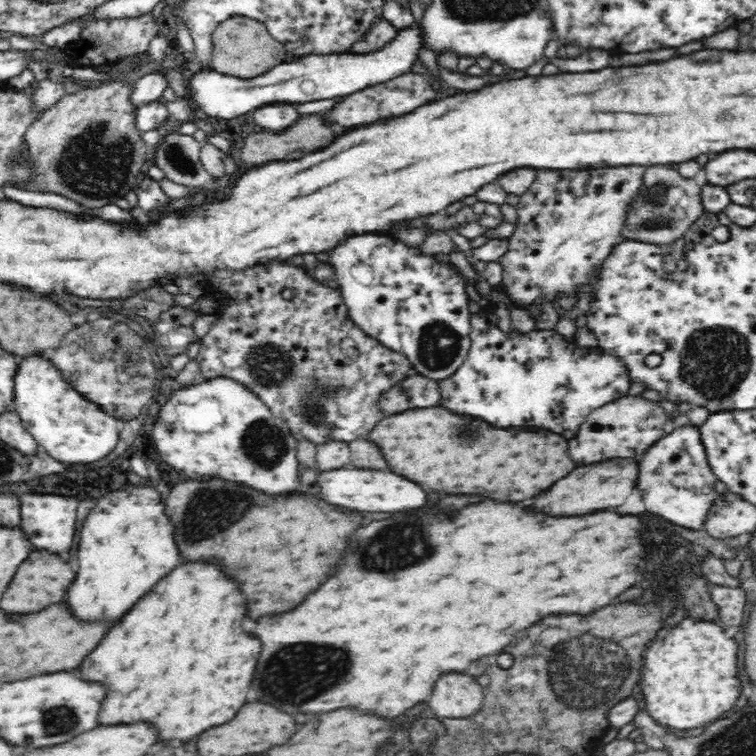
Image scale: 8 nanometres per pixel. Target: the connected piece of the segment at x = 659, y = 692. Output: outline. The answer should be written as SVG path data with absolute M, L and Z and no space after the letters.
M684 618L662 640L654 640L646 650L640 682L646 712L658 724L676 730L692 730L718 720L740 696L738 668L740 656L744 656L742 652L744 646L738 646L736 666L736 642L728 638L720 626Z

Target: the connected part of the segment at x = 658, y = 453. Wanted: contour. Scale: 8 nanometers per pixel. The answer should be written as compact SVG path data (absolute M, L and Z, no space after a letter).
M683 425L652 442L638 458L635 488L640 490L647 512L668 518L676 526L702 528L713 502L719 495L714 487L717 477L708 464L696 425Z

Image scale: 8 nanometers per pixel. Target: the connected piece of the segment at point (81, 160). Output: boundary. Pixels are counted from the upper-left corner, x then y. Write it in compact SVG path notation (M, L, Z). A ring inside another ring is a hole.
M126 79L110 80L102 83L86 86L61 98L52 109L45 110L41 116L26 128L24 134L24 144L26 150L20 152L20 148L7 159L10 168L20 168L20 160L28 162L30 168L34 170L32 178L28 176L30 168L27 170L27 178L15 179L12 186L20 190L32 190L32 192L54 192L60 196L66 196L86 208L100 208L106 204L114 204L118 198L124 198L130 190L138 186L138 174L142 172L142 165L145 162L148 144L140 138L142 132L134 127L135 106L130 103L130 90L132 82Z

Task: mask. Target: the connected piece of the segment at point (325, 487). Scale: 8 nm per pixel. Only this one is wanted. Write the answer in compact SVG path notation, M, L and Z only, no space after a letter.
M340 468L318 474L318 486L326 502L346 506L358 512L402 512L414 510L428 504L428 494L414 482L404 476L382 472L382 470L358 470L358 468Z

